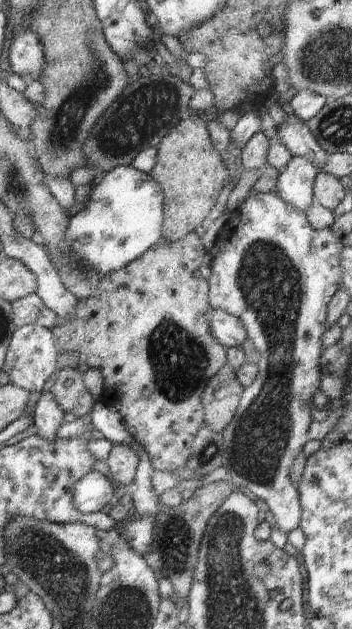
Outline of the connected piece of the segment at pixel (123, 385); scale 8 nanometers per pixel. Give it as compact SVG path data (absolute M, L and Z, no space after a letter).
M191 232L185 239L177 240L176 242L171 242L164 238L161 243L147 251L143 257L136 259L135 262L130 263L127 267L115 271L115 273L109 273L107 277L100 279L95 294L89 298L79 300L77 311L73 313L73 317L67 317L67 319L59 317L57 327L51 329L57 337L61 351L73 353L78 358L79 363L85 363L88 367L100 370L104 378L100 401L121 414L129 431L137 438L137 441L140 441L145 446L146 453L156 470L174 471L187 467L189 458L192 457L191 448L193 447L193 442L206 423L205 409L203 407L205 388L208 386L209 381L227 366L227 348L221 345L221 342L217 341L213 337L213 333L211 333L211 311L213 311L213 308L208 300L210 283L207 279L198 275L205 259L205 251L206 249L201 243L201 237L196 232Z

